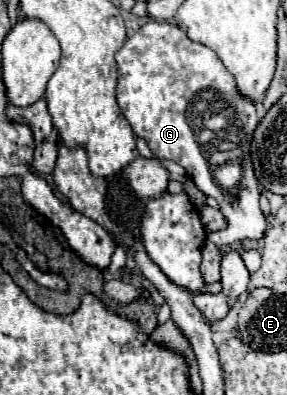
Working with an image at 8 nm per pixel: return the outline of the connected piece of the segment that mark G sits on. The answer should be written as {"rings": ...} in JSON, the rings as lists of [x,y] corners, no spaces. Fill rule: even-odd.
{"rings":[[[150,21],[142,25],[116,53],[118,63],[118,87],[116,97],[124,117],[130,121],[132,131],[144,137],[154,157],[170,159],[192,175],[196,187],[214,197],[226,217],[226,229],[208,233],[207,238],[214,241],[220,249],[226,245],[240,243],[244,239],[260,241],[266,231],[266,217],[260,211],[258,197],[260,185],[254,177],[254,167],[250,161],[250,141],[258,125],[256,107],[252,101],[236,93],[234,77],[224,69],[218,55],[186,37],[186,33],[164,21]],[[202,91],[214,91],[218,95],[210,97],[210,107],[206,103],[196,109],[196,97]],[[214,151],[236,151],[236,161],[240,161],[244,177],[236,187],[236,197],[230,197],[216,183],[212,173],[212,153]]]}

